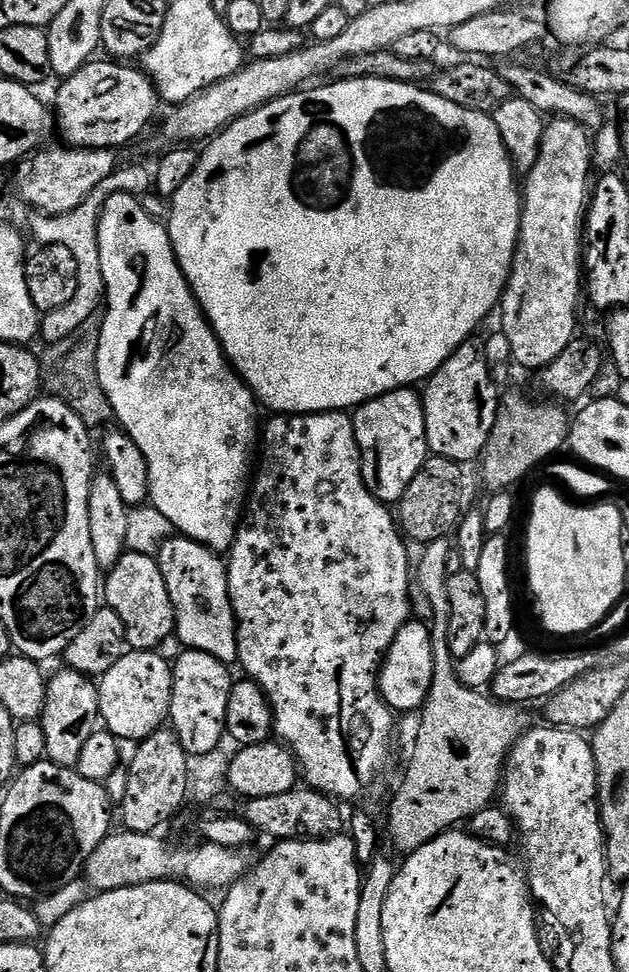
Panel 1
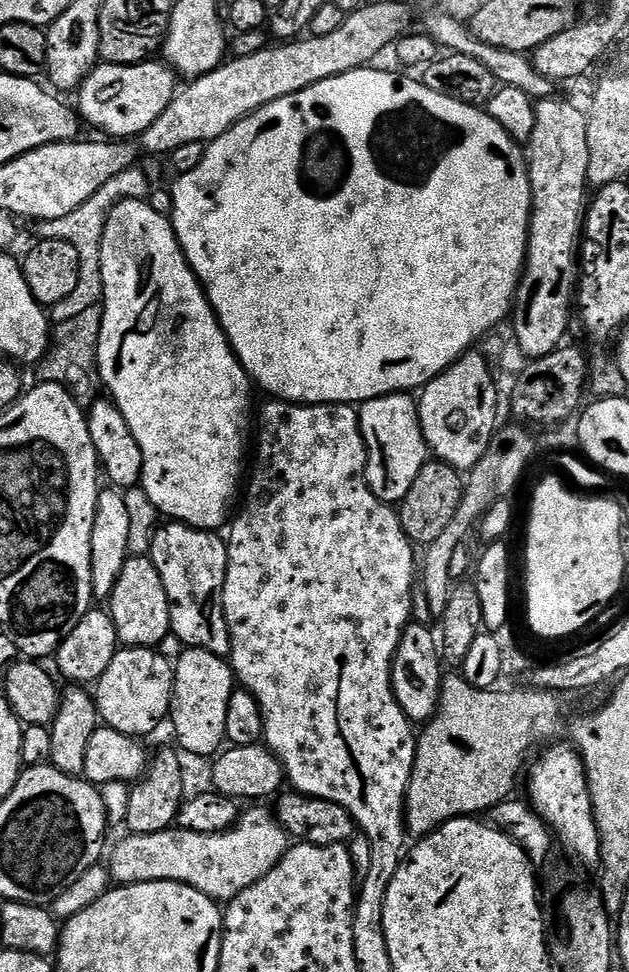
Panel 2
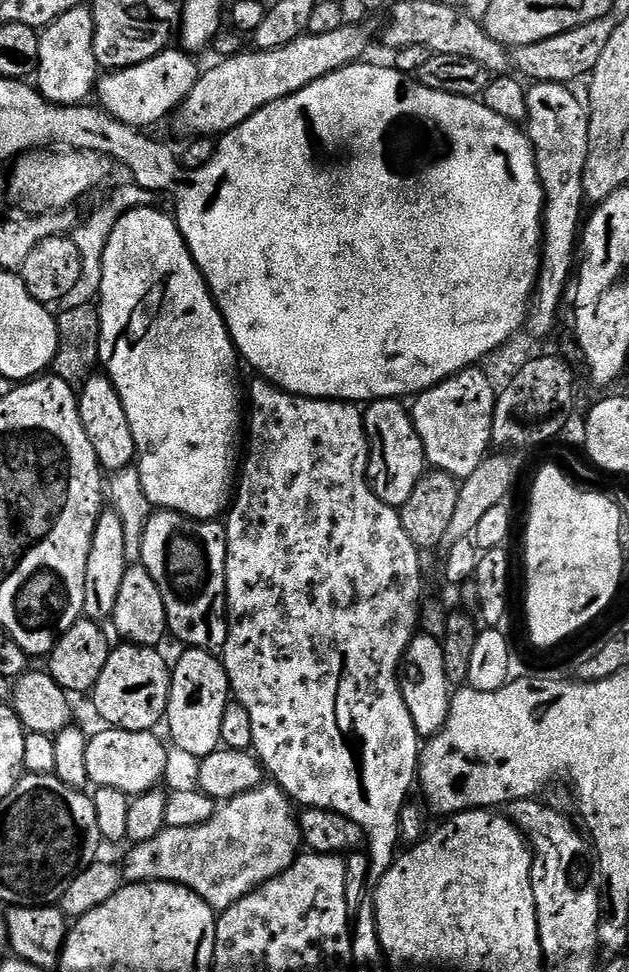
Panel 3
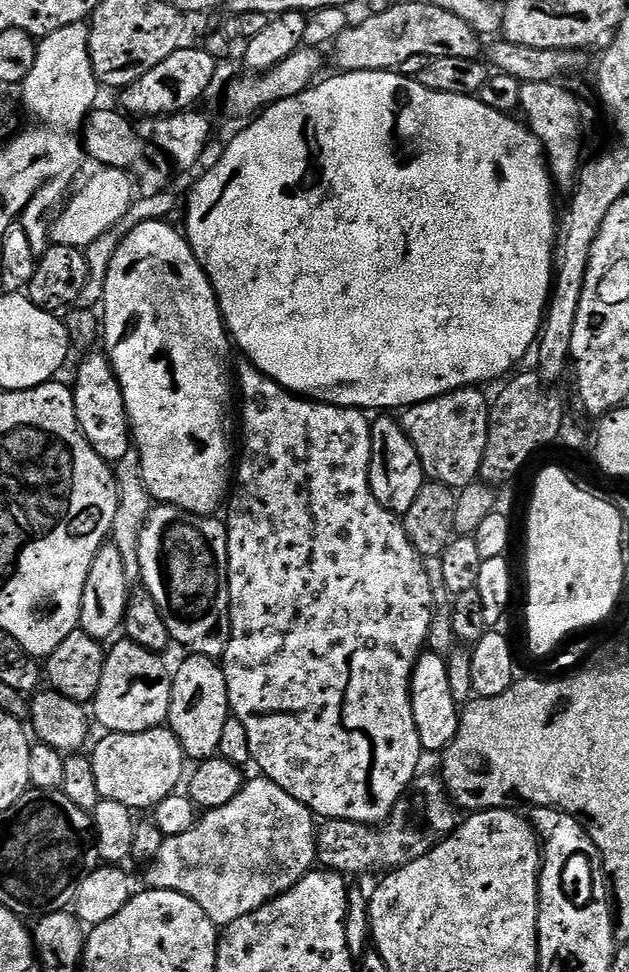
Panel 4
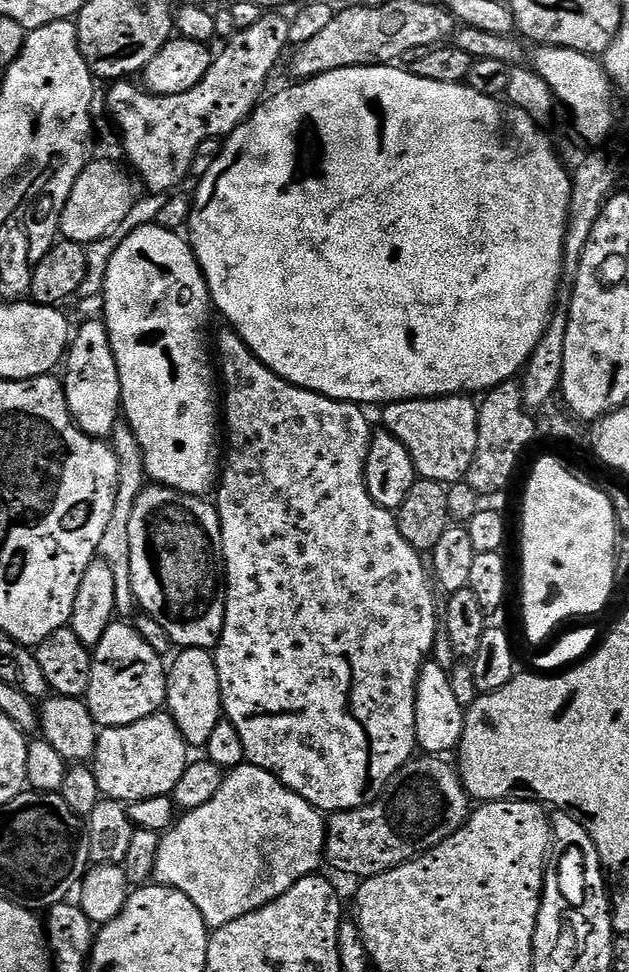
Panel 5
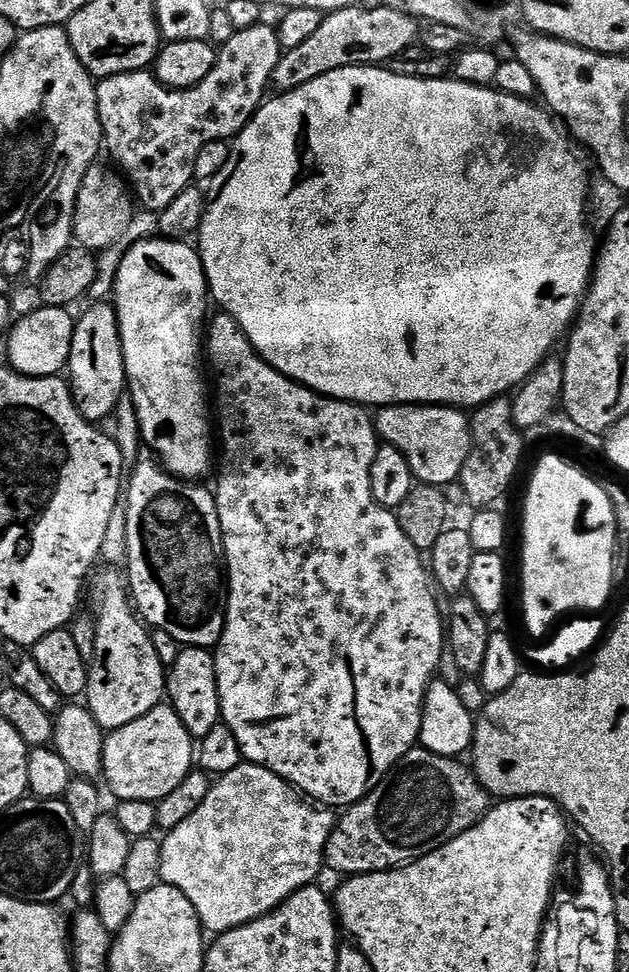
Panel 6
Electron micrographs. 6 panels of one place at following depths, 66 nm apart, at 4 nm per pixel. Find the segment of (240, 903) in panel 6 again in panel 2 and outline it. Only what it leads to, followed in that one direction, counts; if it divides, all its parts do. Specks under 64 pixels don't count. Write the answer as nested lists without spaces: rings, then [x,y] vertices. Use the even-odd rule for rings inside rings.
[[[252,806],[249,812],[241,815],[238,823],[225,830],[214,834],[201,832],[188,832],[179,826],[167,828],[158,834],[125,835],[125,840],[112,852],[110,863],[110,876],[117,885],[141,884],[155,880],[169,880],[190,886],[217,902],[233,900],[242,890],[254,886],[254,882],[261,880],[270,870],[274,870],[277,862],[283,858],[290,847],[290,837],[281,824],[276,821],[275,815],[268,812],[264,806]]]

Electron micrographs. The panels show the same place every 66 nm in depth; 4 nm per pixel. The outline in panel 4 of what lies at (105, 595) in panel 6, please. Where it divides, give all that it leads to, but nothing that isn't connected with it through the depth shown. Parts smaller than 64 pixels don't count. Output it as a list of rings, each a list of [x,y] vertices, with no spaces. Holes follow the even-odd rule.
[[[120,639],[111,645],[113,648],[107,649],[104,657],[102,680],[98,682],[94,701],[95,723],[97,720],[108,732],[142,732],[145,728],[163,725],[170,710],[172,677],[168,676],[157,653],[138,646],[133,640]]]

